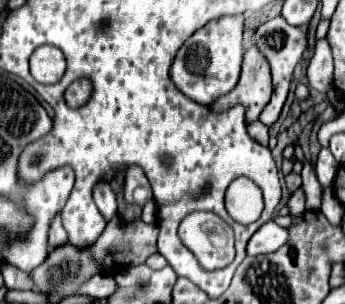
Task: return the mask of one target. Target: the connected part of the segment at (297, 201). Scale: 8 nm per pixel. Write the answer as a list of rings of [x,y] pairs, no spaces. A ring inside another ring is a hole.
[[[299,187],[293,195],[291,195],[291,199],[289,199],[289,209],[291,209],[291,215],[301,215],[303,211],[305,211],[305,191],[303,191],[303,187]]]

